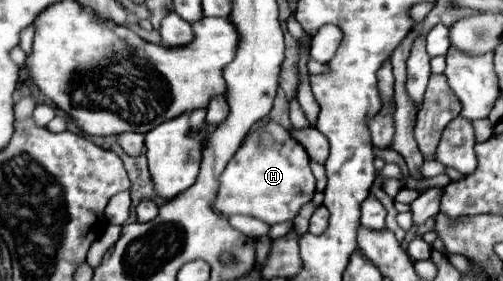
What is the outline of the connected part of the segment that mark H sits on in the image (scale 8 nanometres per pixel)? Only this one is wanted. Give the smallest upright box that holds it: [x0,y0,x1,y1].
[215,122,315,224]

